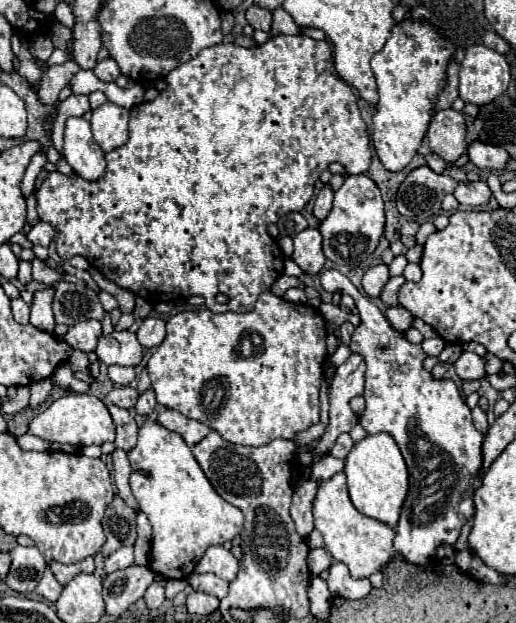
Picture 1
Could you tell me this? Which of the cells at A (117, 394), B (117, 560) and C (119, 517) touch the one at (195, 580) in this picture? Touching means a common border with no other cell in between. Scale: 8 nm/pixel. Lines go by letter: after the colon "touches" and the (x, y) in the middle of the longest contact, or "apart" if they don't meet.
A: apart
B: apart
C: apart

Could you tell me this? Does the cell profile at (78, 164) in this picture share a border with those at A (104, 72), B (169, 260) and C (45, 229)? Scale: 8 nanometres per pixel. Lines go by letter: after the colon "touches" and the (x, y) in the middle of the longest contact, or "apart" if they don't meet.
A: apart
B: touches (96, 179)
C: apart

